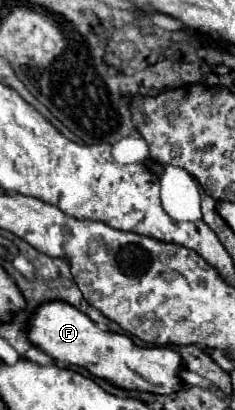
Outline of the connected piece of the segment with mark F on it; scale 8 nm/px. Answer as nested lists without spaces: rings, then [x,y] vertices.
[[[42,304],[28,326],[28,336],[34,346],[44,350],[52,358],[68,366],[80,366],[92,376],[110,382],[112,386],[150,394],[174,394],[182,388],[180,372],[186,370],[186,364],[176,350],[162,346],[140,348],[124,334],[100,330],[88,316],[84,316],[70,304]]]

